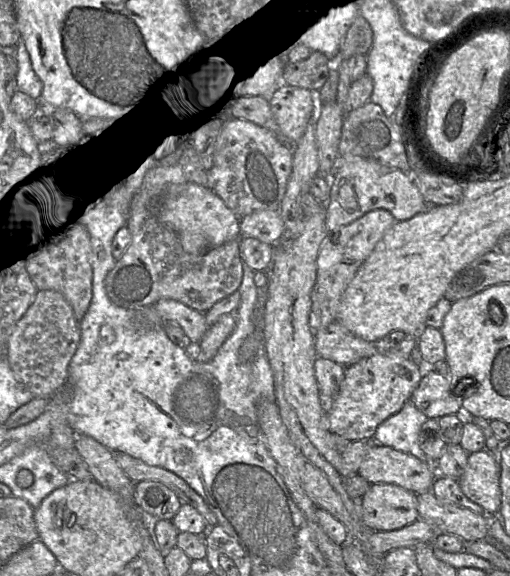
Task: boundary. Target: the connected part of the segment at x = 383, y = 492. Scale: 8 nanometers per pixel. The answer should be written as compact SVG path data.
M371 484L360 499L364 525L372 531L392 531L417 519L417 494L395 484Z

